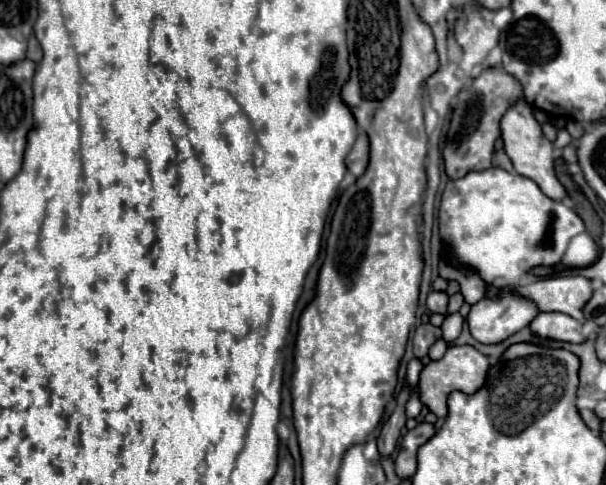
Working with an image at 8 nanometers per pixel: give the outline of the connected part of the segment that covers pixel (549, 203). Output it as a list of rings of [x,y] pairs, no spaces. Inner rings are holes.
[[[488,168],[480,172],[468,172],[458,180],[448,180],[440,212],[440,238],[452,250],[454,258],[468,270],[474,270],[492,288],[514,288],[520,284],[522,266],[524,274],[536,266],[554,266],[562,260],[570,238],[584,232],[580,216],[572,210],[574,203],[567,196],[562,200],[552,200],[532,182],[520,174],[510,174],[502,168]]]

